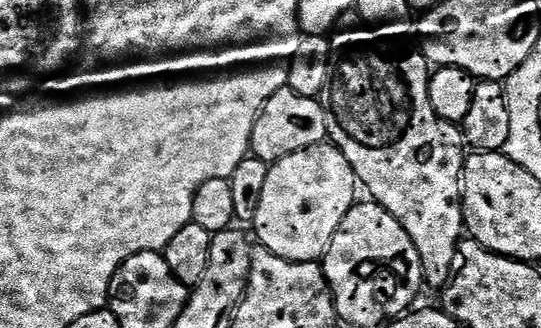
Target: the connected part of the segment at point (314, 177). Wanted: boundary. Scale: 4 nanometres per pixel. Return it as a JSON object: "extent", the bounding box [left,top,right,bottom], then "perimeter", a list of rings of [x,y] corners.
{"extent":[254,141,358,263],"perimeter":[[[330,141],[310,145],[308,149],[298,149],[298,153],[282,157],[271,164],[266,173],[266,185],[262,188],[262,202],[258,205],[254,224],[255,242],[286,261],[315,263],[323,260],[338,225],[342,225],[342,217],[346,217],[348,210],[357,202],[356,191],[358,180],[350,161],[346,161]]]}

